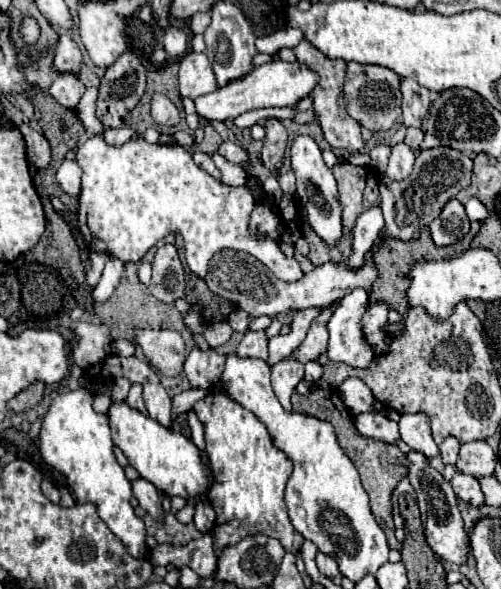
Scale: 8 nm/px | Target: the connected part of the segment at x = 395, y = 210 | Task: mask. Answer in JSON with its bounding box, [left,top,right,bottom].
[380,146,472,240]

